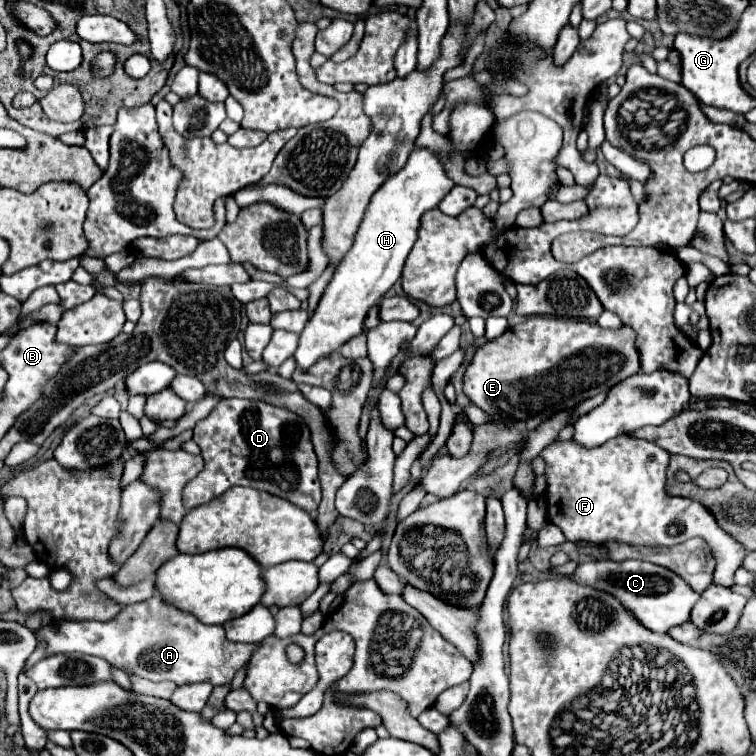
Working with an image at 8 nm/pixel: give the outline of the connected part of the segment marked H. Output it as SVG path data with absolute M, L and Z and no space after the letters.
M415 149L407 165L379 187L359 225L355 245L337 265L335 275L327 285L313 317L299 335L299 347L293 357L301 369L311 367L317 359L337 351L343 343L363 331L363 319L367 317L367 311L401 277L405 259L417 239L421 215L429 209L435 209L451 187L453 181L445 175L439 159L425 149Z

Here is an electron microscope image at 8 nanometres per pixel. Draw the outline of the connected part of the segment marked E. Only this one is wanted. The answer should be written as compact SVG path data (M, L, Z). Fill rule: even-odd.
M527 317L523 323L509 327L501 337L481 347L475 353L473 361L467 365L467 371L463 375L463 393L471 399L473 405L477 405L483 413L491 417L491 423L471 425L473 441L465 457L453 457L449 453L433 457L427 473L421 477L421 485L427 489L427 493L433 493L443 499L451 497L465 479L469 479L473 473L479 471L479 467L487 461L489 453L525 441L525 437L549 417L565 409L573 409L581 401L607 391L609 387L613 387L613 383L619 383L621 379L637 371L639 371L639 359L637 359L633 331L629 331L629 327L621 327L619 331L609 331L609 329L601 329L597 323L591 323L587 319Z

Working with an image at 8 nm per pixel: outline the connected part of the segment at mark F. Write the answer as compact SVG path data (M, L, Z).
M619 435L617 439L609 439L609 443L595 447L595 451L583 451L573 441L551 443L539 455L545 461L545 477L547 477L547 521L561 527L567 541L591 541L591 543L625 543L625 545L641 545L641 547L673 547L685 543L691 537L701 537L715 559L713 583L731 587L733 573L741 567L743 557L747 555L741 543L737 543L731 535L719 529L713 515L707 509L685 497L671 497L665 493L665 469L669 463L669 453L655 443L639 441L629 435Z

